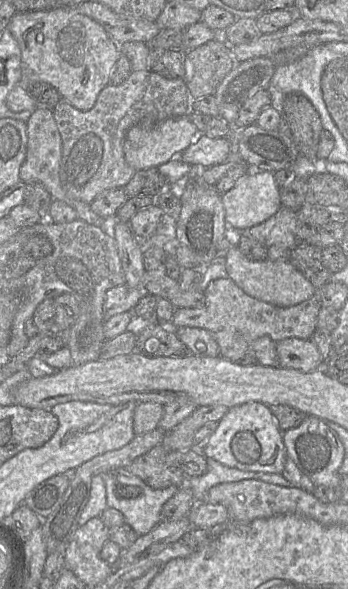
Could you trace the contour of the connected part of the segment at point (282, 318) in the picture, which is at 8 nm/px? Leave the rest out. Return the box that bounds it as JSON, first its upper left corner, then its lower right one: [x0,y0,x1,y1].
[170,277,322,362]

